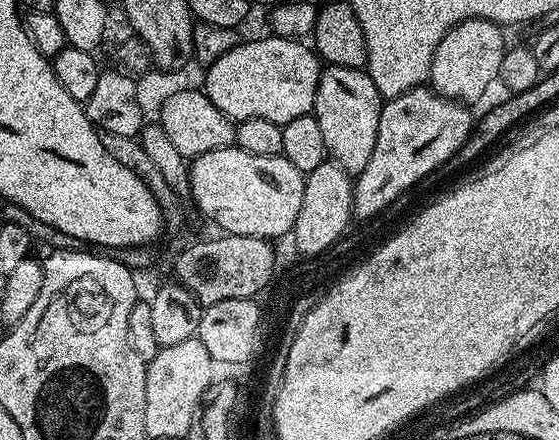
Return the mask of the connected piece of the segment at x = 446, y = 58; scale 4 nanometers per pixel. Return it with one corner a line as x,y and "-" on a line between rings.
467,18
457,24
437,44
431,61
430,89
443,98
470,103
470,98
479,98
499,77
505,43
500,23
487,18

